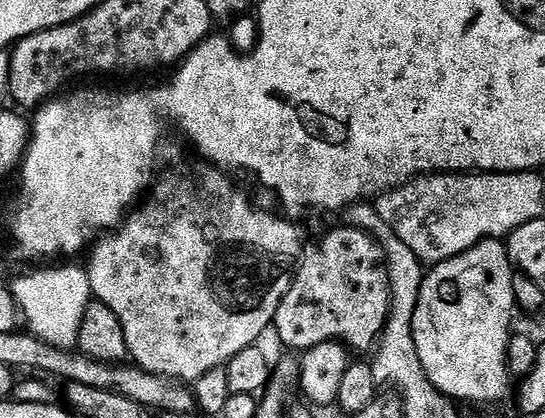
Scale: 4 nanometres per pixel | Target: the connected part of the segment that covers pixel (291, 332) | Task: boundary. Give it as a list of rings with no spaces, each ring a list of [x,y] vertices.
[[[344,227],[327,233],[318,244],[304,245],[301,263],[297,265],[292,275],[291,286],[279,302],[279,310],[272,322],[275,332],[277,328],[278,338],[289,348],[308,350],[323,342],[336,340],[354,353],[372,353],[380,341],[390,298],[385,250],[376,236],[370,236],[362,228]]]

